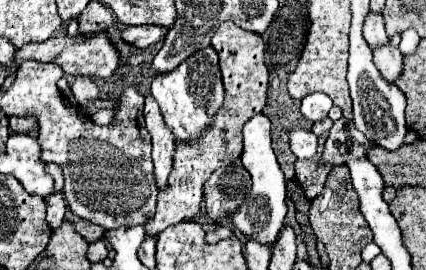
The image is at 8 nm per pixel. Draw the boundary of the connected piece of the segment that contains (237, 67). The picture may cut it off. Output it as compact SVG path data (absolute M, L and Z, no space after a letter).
M222 22L212 38L212 48L220 56L220 70L226 88L226 100L210 132L202 140L190 144L176 144L178 152L174 154L174 172L170 174L166 192L158 194L158 206L150 222L146 224L148 236L158 236L172 224L182 220L190 220L198 216L202 210L202 184L212 176L214 170L220 166L234 164L236 158L242 156L242 126L256 114L262 112L266 106L266 92L268 92L268 68L264 64L264 40L256 32L248 32L238 28L234 22Z

